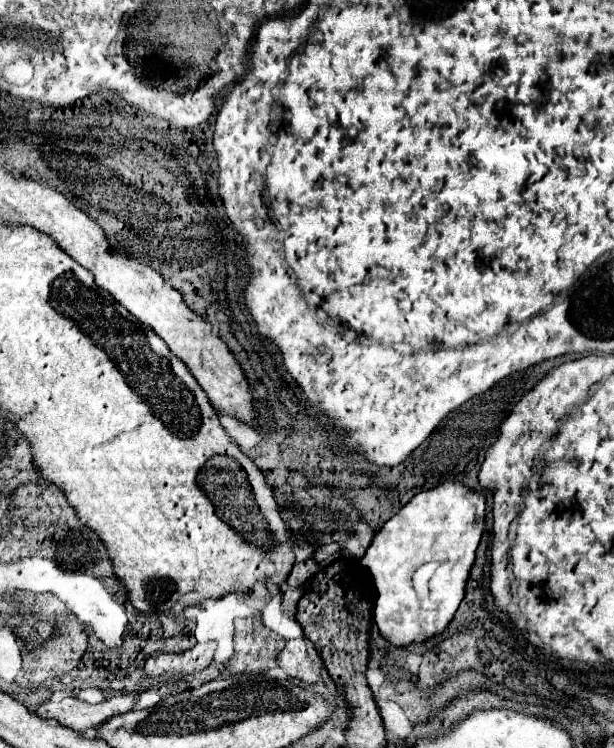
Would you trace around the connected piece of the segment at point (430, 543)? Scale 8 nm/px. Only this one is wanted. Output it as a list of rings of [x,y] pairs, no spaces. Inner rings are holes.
[[[460,478],[444,480],[430,490],[422,490],[416,494],[398,514],[394,514],[376,534],[366,550],[360,564],[370,572],[374,588],[376,588],[376,624],[384,638],[388,638],[394,646],[406,646],[412,642],[424,642],[426,638],[440,634],[448,622],[452,620],[458,604],[464,598],[464,586],[470,574],[470,568],[476,558],[476,548],[484,534],[484,518],[486,518],[486,496],[478,490],[468,490]],[[428,562],[440,564],[440,574],[448,574],[448,584],[440,584],[438,592],[430,586],[418,596],[412,586],[412,576],[418,568]]]

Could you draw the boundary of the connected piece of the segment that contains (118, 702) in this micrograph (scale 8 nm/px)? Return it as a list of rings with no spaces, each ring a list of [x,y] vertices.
[[[140,692],[130,694],[116,694],[112,698],[106,698],[100,704],[88,704],[78,698],[62,698],[62,700],[48,700],[36,708],[36,714],[40,718],[54,718],[62,726],[68,726],[76,732],[84,732],[88,728],[98,726],[100,722],[106,722],[108,718],[128,712],[138,702]]]

